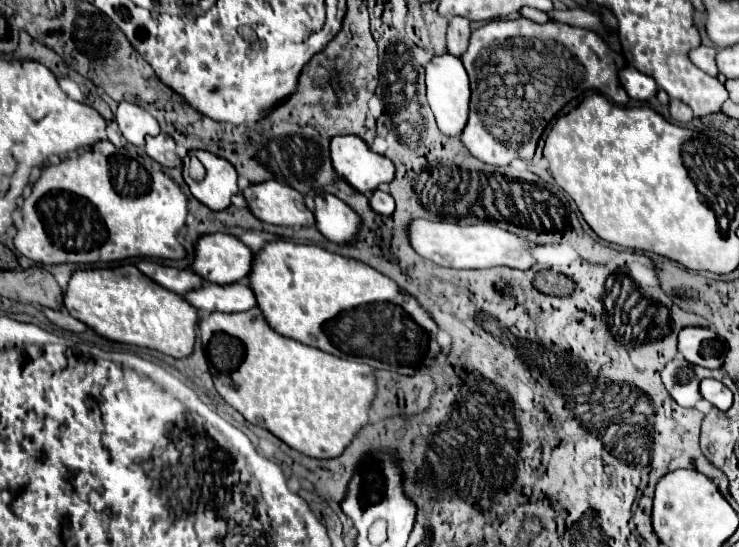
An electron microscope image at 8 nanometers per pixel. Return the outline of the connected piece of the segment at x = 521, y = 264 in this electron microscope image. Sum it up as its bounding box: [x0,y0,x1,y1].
[406,219,532,269]

